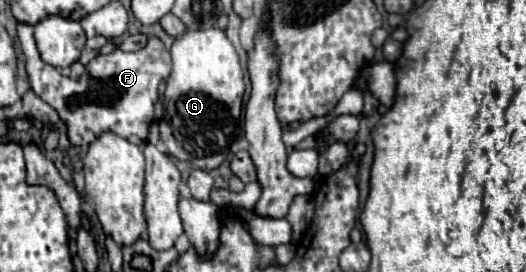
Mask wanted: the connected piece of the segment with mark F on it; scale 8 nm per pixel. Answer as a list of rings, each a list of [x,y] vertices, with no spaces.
[[[17,24],[17,36],[27,58],[25,68],[31,88],[41,100],[57,110],[59,118],[67,126],[71,146],[87,148],[93,140],[99,138],[99,134],[107,130],[123,136],[125,140],[131,140],[137,146],[147,144],[149,126],[155,116],[153,110],[157,102],[157,88],[159,82],[171,72],[171,56],[163,48],[163,42],[159,38],[149,38],[147,46],[137,52],[123,52],[117,48],[107,56],[99,54],[86,66],[87,74],[73,80],[69,76],[63,76],[59,68],[53,68],[39,58],[31,24]]]

